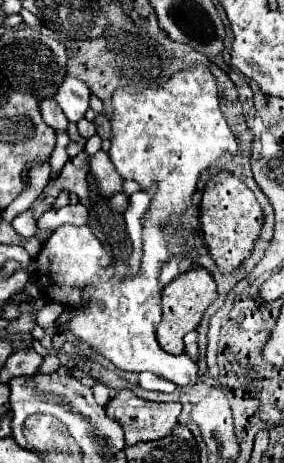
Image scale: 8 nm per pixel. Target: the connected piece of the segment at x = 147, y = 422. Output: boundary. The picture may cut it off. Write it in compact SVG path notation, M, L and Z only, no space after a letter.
M121 389L117 391L115 397L109 399L109 403L105 405L107 413L121 425L121 429L125 431L125 445L135 445L137 441L155 441L155 439L163 439L169 437L173 427L177 425L177 417L181 413L181 403L179 401L171 401L171 403L155 403L155 401L147 401L137 397L133 391L129 389Z

